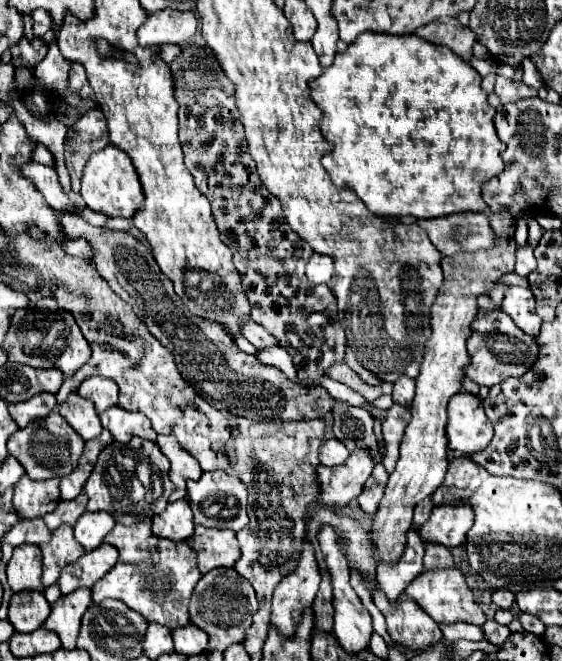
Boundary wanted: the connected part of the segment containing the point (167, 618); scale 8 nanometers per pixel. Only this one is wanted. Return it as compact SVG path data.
M159 540L159 552L163 558L169 558L171 566L167 572L163 572L163 564L151 564L151 562L139 562L139 564L125 564L117 562L117 566L93 586L93 602L101 602L105 598L115 598L125 602L131 610L139 612L147 622L155 622L161 626L167 626L169 630L181 628L189 624L189 598L193 594L195 584L201 578L201 572L197 568L197 558L189 544L185 540L173 542L173 540Z

